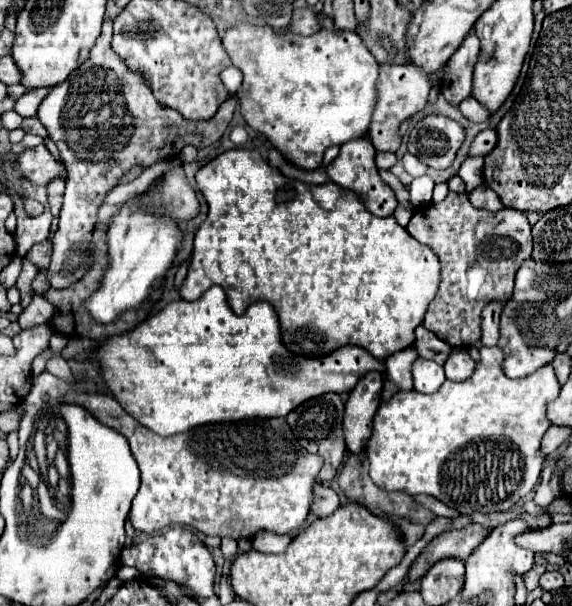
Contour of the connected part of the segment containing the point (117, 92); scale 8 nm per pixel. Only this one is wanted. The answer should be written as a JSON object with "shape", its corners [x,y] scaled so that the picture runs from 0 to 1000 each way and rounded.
{"shape":[[[180,36],[180,53],[156,92],[159,106],[145,102],[114,135],[93,142],[68,175],[68,198],[100,238],[121,284],[86,436],[86,469],[100,479],[121,475],[159,446],[159,383],[187,317],[236,274],[253,281],[295,261],[295,254],[309,261],[327,238],[341,244],[369,241],[390,224],[411,182],[411,165],[400,162],[369,198],[327,198],[313,185],[281,175],[250,125],[229,119],[194,83],[194,63],[194,36]]]}

